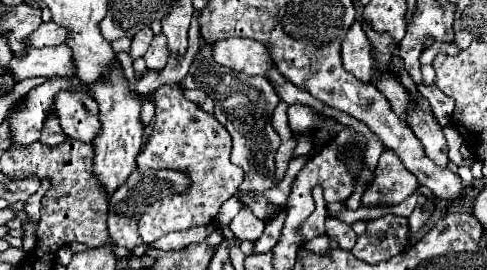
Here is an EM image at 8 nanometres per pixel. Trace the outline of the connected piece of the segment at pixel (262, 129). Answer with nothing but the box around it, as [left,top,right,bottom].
[179,45,281,193]

